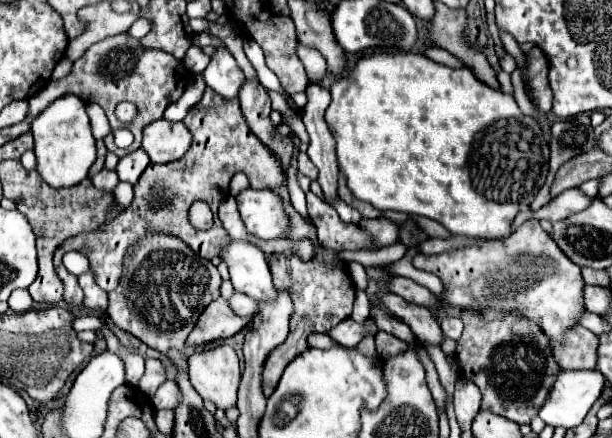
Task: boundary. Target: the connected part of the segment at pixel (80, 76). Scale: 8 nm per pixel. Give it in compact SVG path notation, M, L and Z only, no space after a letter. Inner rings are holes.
M129 34L123 36L115 36L113 40L125 38L125 44L117 44L115 48L89 48L71 68L71 72L57 80L57 82L49 82L43 90L40 90L35 96L29 98L29 111L27 116L33 118L37 116L45 106L49 106L53 100L57 100L59 96L65 94L77 94L81 100L85 102L97 102L109 122L111 128L127 128L133 132L135 142L129 146L131 150L137 150L141 146L141 130L145 124L151 124L153 120L163 118L163 112L169 104L177 102L179 96L183 94L185 86L187 86L187 78L191 76L187 72L187 68L183 66L183 62L175 60L171 54L165 54L161 50L151 50L151 48L143 48L143 44L137 38L131 38ZM121 102L131 102L137 106L137 112L141 114L141 126L125 126L117 116L115 116L115 108Z

